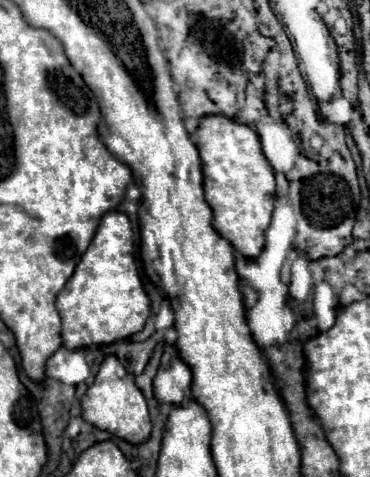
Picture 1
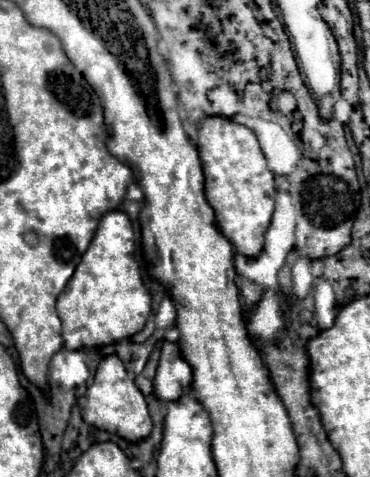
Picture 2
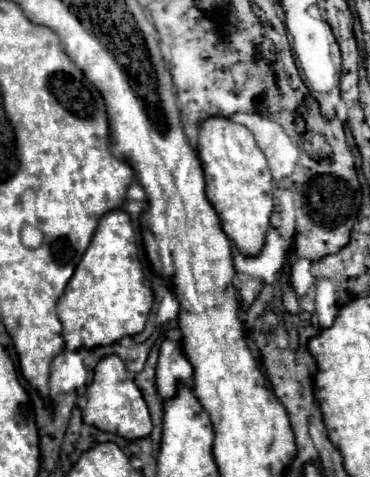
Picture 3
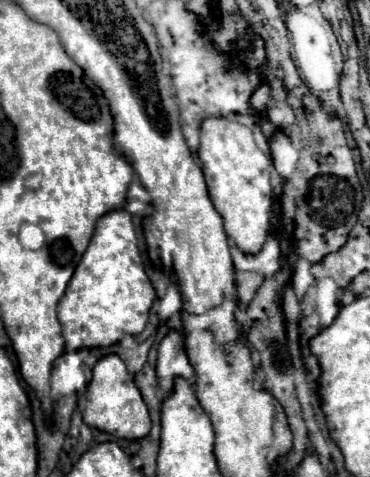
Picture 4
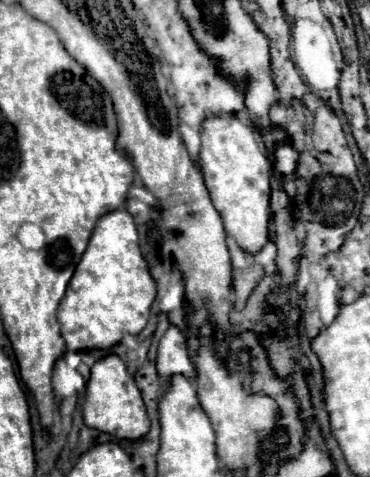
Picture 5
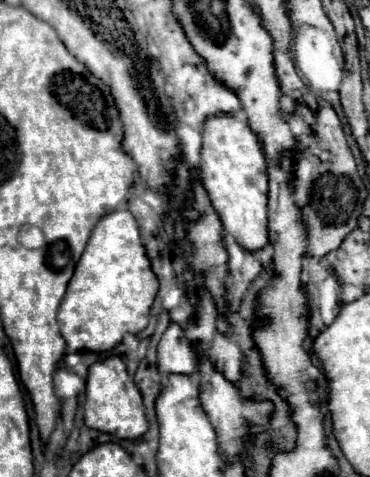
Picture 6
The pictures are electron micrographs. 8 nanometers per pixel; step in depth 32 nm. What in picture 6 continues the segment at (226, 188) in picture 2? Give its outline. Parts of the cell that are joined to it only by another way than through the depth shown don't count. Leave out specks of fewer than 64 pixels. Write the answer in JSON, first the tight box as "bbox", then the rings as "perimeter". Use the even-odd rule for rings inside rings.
{"bbox":[198,116,268,252],"perimeter":[[[210,116],[204,122],[202,130],[202,152],[198,170],[210,202],[222,220],[224,232],[232,234],[236,242],[248,252],[258,252],[260,248],[264,248],[268,244],[268,162],[258,136],[250,130],[250,126],[230,116]]]}

